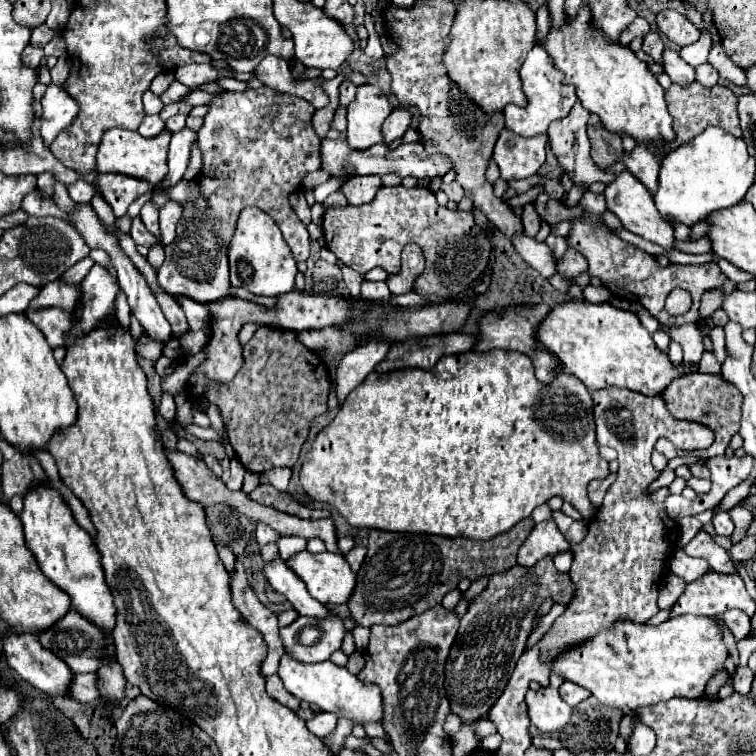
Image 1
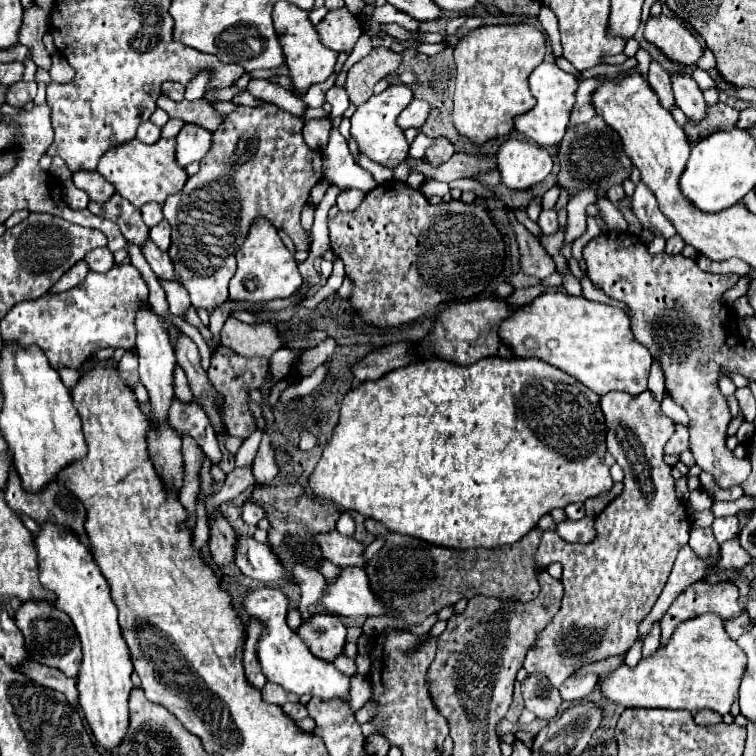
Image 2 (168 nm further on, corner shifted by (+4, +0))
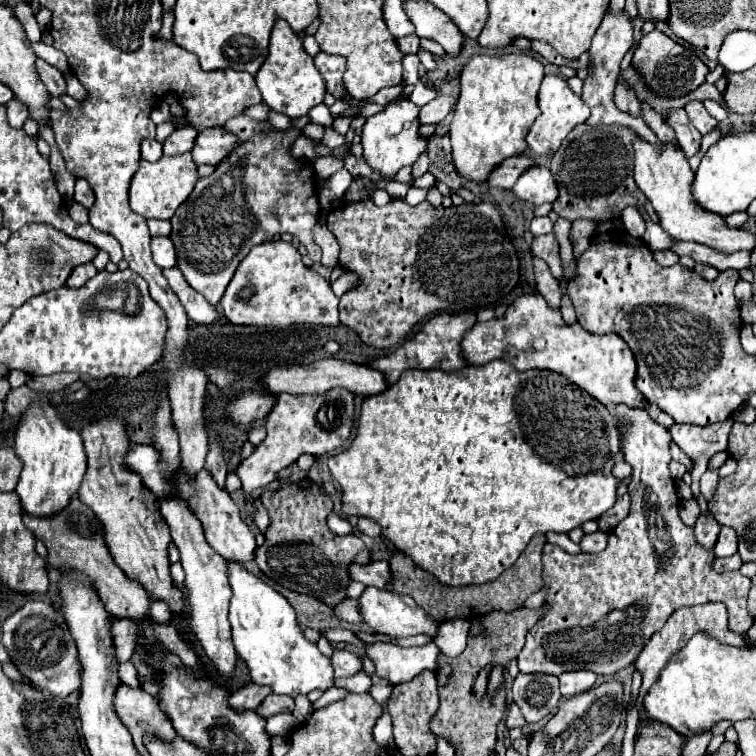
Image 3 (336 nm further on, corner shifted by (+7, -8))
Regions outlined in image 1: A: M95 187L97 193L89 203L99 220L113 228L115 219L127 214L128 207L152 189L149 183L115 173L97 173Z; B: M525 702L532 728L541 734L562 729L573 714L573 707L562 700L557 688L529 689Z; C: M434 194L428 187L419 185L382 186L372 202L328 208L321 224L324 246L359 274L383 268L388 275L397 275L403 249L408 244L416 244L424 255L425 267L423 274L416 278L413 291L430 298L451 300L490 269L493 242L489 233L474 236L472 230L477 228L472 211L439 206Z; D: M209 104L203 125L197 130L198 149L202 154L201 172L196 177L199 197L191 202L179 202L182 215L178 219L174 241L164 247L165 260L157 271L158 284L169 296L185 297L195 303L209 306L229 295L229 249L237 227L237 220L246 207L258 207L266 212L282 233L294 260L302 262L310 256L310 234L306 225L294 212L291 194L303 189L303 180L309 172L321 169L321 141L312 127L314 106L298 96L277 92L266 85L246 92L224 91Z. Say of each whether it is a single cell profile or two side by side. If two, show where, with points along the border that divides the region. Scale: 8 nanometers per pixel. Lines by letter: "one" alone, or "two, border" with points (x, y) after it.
A: two, border (98, 192), (109, 205), (117, 216)
B: one
C: one
D: one

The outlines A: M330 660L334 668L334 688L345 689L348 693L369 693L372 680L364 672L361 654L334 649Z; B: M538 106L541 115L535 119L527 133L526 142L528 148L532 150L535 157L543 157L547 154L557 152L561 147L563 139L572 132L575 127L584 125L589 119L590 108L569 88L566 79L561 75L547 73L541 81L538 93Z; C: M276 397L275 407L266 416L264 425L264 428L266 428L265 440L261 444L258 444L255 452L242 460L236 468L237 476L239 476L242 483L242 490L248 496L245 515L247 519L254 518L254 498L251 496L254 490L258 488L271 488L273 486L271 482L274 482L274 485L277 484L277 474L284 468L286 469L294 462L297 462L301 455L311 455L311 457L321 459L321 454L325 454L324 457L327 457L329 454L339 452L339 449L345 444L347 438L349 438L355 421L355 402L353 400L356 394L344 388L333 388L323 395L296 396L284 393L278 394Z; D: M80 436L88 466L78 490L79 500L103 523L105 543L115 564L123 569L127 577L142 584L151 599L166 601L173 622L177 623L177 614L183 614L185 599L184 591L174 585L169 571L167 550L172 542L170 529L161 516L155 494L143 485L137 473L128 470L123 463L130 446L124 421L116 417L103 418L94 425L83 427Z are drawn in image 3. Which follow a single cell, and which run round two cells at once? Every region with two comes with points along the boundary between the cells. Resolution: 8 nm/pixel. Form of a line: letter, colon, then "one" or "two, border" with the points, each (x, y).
A: two, border (363, 671), (353, 676), (334, 677)
B: one
C: one
D: one

